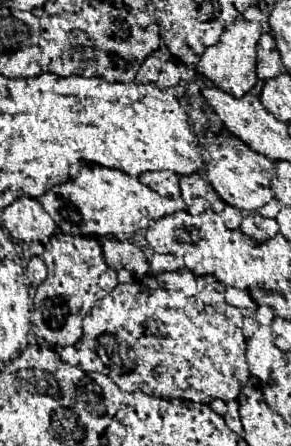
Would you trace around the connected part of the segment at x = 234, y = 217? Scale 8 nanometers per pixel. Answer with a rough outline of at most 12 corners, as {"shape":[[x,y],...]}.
{"shape":[[224,208],[222,218],[224,226],[236,230],[242,220],[240,212]]}

